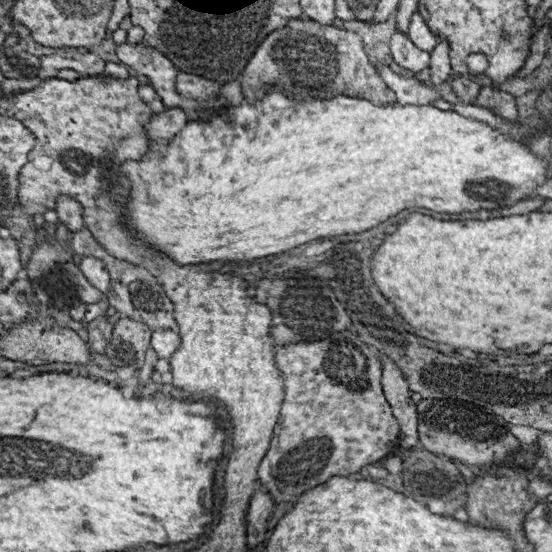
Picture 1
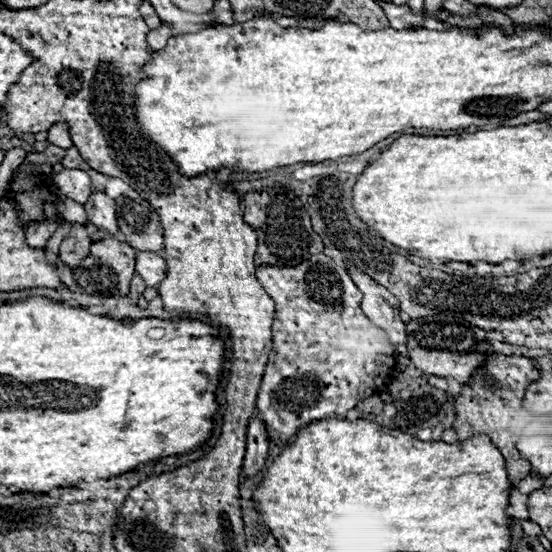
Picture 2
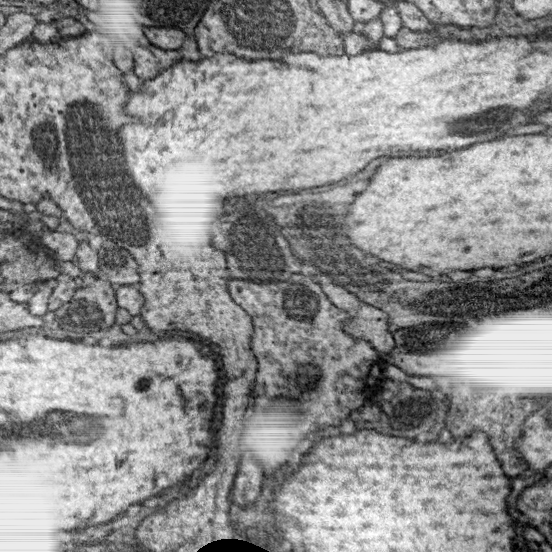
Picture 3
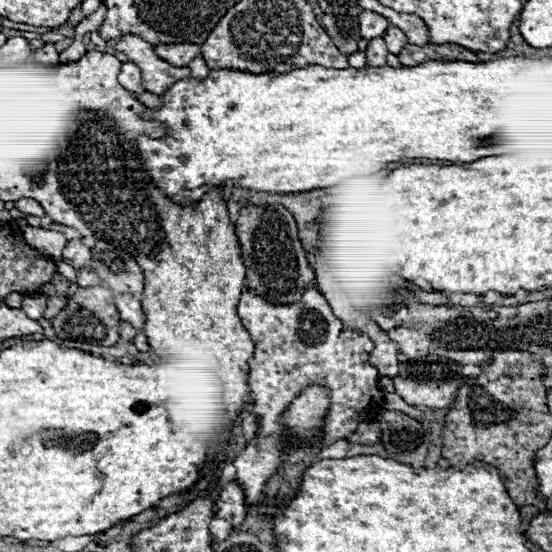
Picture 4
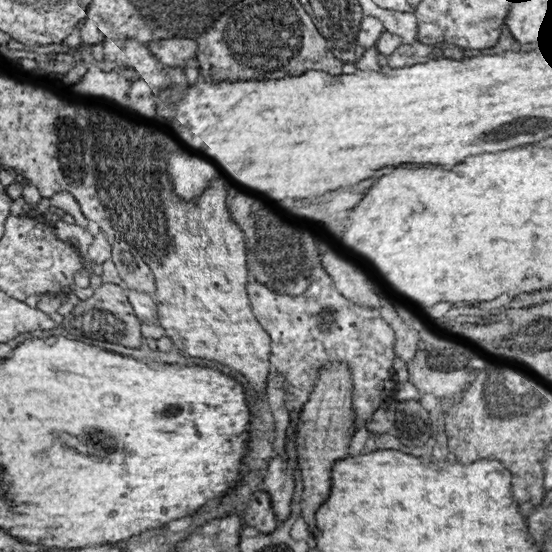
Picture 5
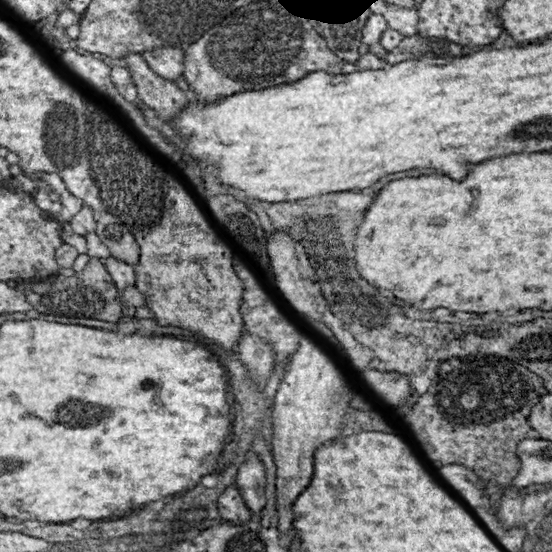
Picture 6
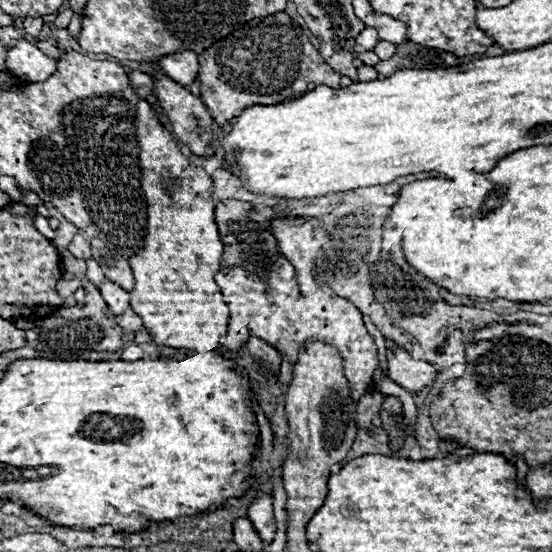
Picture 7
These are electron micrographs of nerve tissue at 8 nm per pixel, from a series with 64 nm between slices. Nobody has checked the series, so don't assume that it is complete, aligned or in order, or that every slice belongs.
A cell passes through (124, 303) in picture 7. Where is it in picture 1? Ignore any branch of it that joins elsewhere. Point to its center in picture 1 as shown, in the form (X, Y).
(165, 342)

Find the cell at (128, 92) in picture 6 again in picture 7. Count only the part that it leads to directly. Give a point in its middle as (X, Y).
(143, 85)

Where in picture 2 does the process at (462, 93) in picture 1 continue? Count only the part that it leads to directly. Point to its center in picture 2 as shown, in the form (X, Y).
(458, 5)

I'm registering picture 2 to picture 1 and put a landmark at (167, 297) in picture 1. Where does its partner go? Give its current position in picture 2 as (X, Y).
(158, 219)

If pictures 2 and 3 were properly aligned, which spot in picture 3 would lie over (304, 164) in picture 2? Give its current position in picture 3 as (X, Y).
(272, 196)

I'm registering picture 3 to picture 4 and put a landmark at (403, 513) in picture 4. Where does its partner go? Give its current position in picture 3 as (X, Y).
(408, 489)

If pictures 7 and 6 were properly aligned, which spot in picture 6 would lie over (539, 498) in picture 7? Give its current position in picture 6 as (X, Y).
(511, 506)

